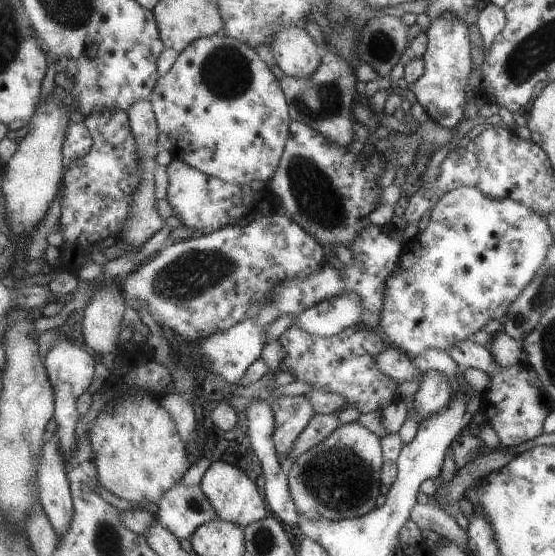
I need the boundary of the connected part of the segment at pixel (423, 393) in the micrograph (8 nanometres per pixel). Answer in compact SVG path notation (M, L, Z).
M429 370L424 375L416 392L416 404L420 423L444 408L454 394L447 375L441 371Z

